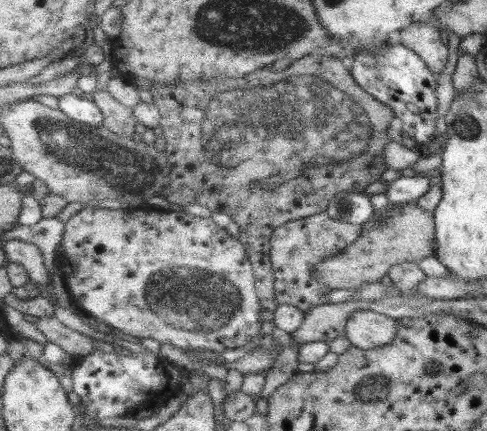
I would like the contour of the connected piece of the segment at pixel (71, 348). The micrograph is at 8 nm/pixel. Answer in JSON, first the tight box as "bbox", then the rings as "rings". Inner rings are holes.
{"bbox":[35,316,96,357],"rings":[[[55,316],[39,317],[35,325],[49,342],[60,346],[67,355],[72,354],[75,357],[81,357],[96,350],[93,338],[79,333],[75,329],[69,329]]]}

